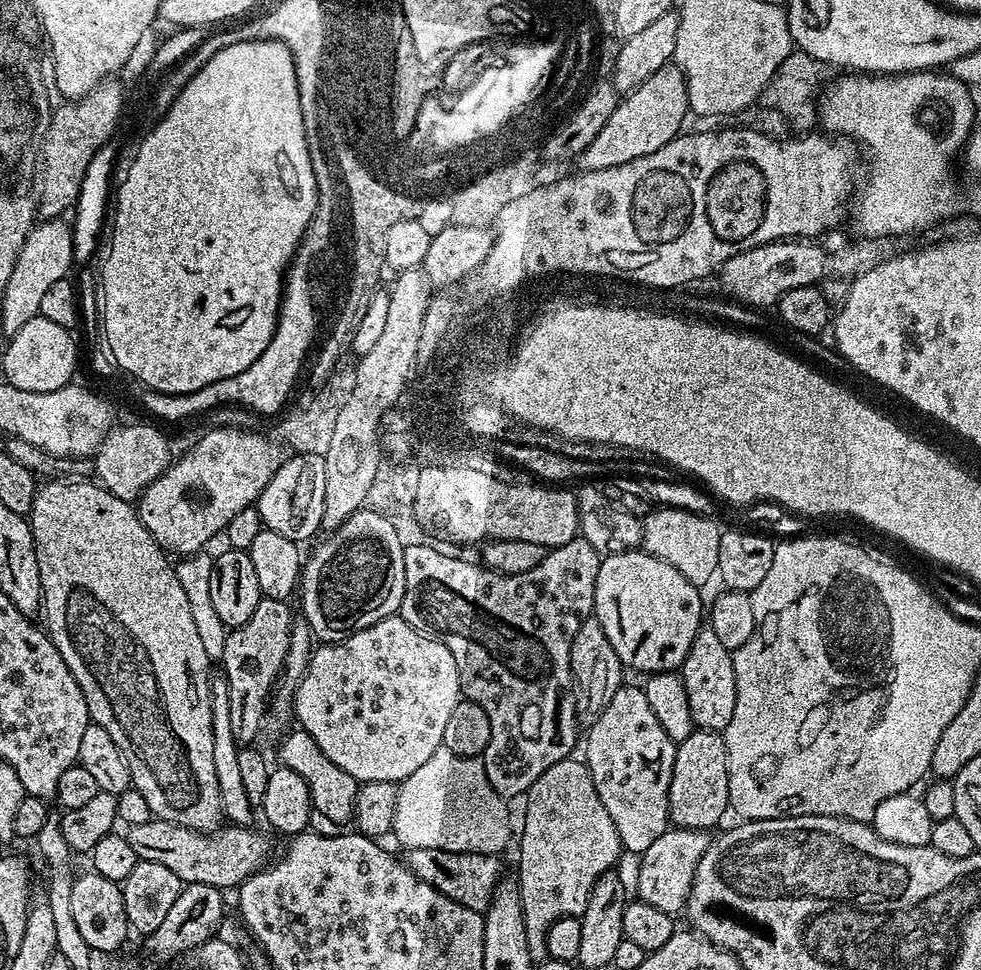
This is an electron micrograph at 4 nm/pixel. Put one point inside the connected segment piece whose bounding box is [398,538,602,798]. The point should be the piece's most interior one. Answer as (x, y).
(510, 635)

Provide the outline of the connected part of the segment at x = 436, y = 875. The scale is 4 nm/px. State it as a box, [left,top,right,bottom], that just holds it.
[406,848,502,914]

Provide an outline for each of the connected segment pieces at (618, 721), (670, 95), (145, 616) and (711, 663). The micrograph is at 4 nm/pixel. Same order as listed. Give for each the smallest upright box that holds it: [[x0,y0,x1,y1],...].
[[582,686,676,854],[578,63,689,171],[30,479,222,834],[682,626,736,733]]

